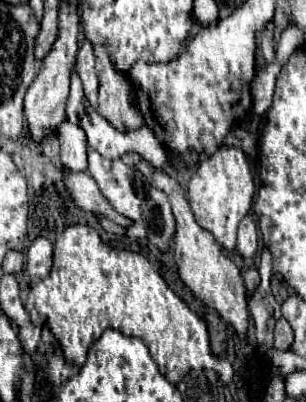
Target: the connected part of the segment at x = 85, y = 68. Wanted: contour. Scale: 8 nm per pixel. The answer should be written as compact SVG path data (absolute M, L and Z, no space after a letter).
M84 41L84 45L78 49L76 57L76 71L84 83L84 93L86 99L94 109L98 109L98 77L94 71L94 55L92 55L92 45Z

